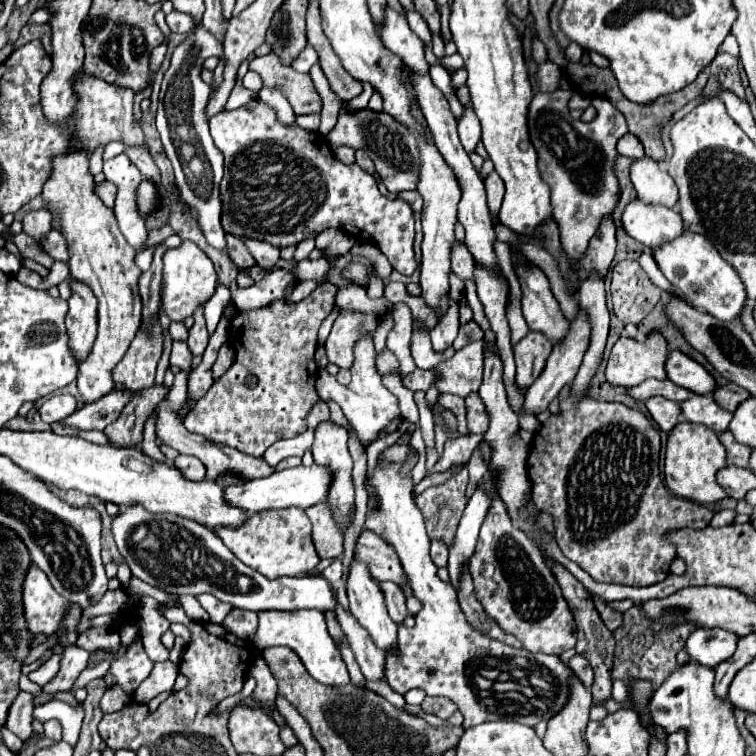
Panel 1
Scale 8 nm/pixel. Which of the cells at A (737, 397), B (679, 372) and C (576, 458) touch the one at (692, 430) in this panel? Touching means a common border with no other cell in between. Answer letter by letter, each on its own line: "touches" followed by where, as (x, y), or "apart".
A: apart
B: apart
C: touches (694, 501)

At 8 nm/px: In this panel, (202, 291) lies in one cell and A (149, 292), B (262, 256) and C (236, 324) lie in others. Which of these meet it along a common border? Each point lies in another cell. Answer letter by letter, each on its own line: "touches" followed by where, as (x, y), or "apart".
A: touches (162, 277)
B: apart
C: apart

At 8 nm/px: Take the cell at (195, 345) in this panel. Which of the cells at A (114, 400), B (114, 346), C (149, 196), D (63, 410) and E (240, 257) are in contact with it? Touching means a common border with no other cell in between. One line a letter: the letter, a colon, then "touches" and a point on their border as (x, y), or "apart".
A: apart
B: apart
C: apart
D: apart
E: apart

